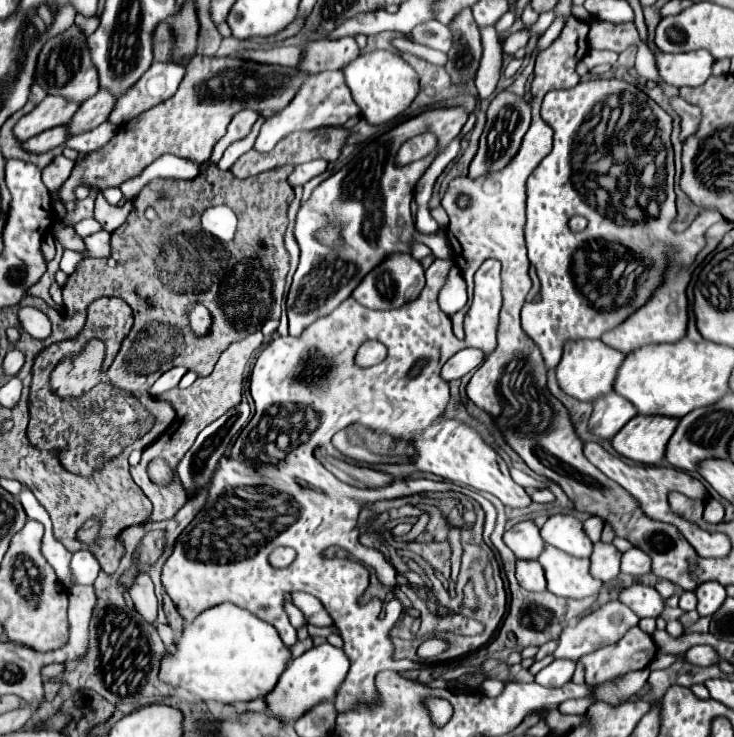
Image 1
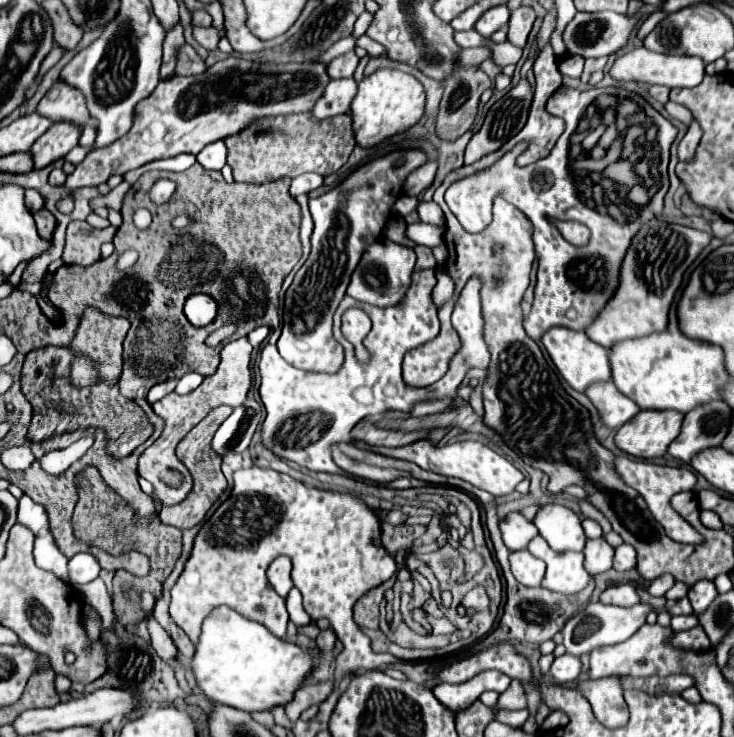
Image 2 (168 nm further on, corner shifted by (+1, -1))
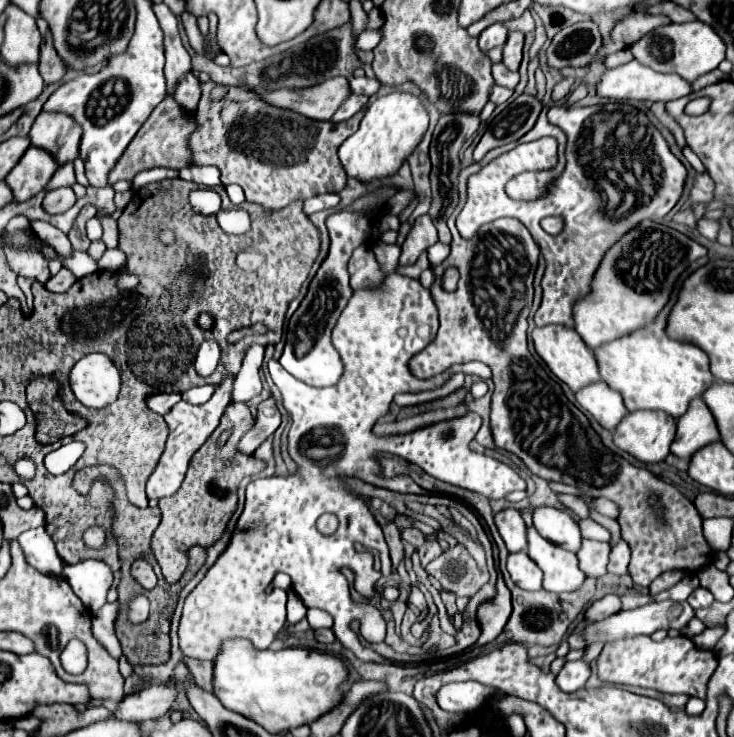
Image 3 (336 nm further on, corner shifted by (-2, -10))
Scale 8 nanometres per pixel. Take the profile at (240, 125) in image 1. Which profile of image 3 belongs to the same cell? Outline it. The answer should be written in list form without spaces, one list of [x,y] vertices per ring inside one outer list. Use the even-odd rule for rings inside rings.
[[[193,164],[189,168],[179,170],[179,176],[185,178],[185,180],[191,180],[191,182],[209,186],[209,188],[221,184],[221,172],[215,166],[197,166],[197,164]]]

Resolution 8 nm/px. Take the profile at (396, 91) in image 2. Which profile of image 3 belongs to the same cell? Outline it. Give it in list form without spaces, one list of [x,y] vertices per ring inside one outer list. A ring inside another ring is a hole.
[[[391,92],[379,96],[369,104],[361,126],[339,148],[339,160],[345,166],[347,176],[357,180],[381,178],[397,172],[401,162],[417,148],[429,126],[429,114],[421,100],[409,92]]]

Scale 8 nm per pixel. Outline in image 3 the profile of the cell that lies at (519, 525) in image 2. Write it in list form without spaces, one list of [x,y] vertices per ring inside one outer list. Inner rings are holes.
[[[513,508],[501,510],[499,514],[495,514],[495,524],[511,554],[527,548],[527,526],[517,510],[513,510]]]

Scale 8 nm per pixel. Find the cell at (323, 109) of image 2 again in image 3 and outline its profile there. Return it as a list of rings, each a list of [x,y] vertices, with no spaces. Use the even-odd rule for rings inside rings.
[[[351,92],[351,94],[347,96],[347,100],[339,106],[339,110],[335,112],[335,116],[333,116],[331,120],[333,120],[333,122],[343,122],[343,120],[349,120],[355,112],[359,112],[359,110],[361,110],[361,106],[363,106],[367,100],[369,100],[367,96],[359,96],[359,94]]]

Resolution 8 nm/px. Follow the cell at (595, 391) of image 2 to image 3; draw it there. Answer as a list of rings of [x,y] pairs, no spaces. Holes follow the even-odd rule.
[[[605,382],[589,384],[575,394],[577,402],[593,414],[593,418],[607,430],[615,430],[617,424],[627,416],[627,408],[619,392],[607,388]]]

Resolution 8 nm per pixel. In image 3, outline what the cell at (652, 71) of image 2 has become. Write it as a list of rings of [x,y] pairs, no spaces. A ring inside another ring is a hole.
[[[631,60],[629,64],[623,64],[619,68],[607,70],[603,74],[601,82],[597,84],[599,96],[607,96],[607,98],[615,98],[615,100],[633,98],[633,100],[651,100],[651,102],[663,100],[663,102],[669,102],[669,100],[683,98],[691,92],[693,92],[693,84],[689,80],[683,80],[679,74],[661,74],[661,72],[655,72],[653,68],[647,68],[645,64],[639,64],[637,60]]]

